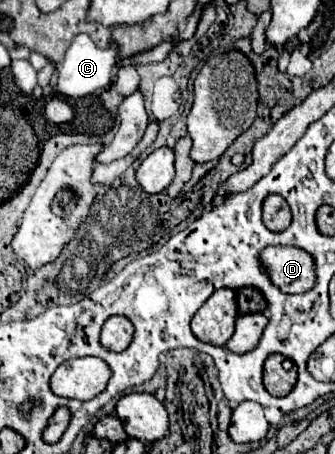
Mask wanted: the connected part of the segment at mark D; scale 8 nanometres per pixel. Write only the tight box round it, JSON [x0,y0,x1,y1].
[260,247,316,293]

